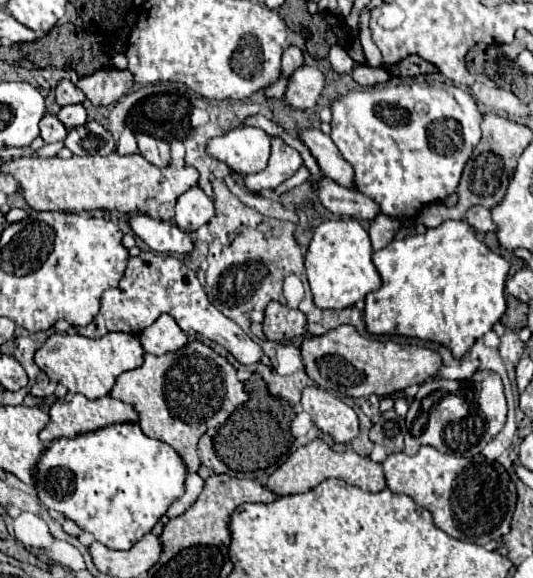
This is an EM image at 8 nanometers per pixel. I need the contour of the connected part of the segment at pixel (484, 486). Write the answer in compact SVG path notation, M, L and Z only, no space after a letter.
M421 446L417 454L391 454L385 462L387 488L395 494L407 494L433 514L437 528L449 536L485 546L491 540L503 538L511 530L511 518L517 504L517 488L509 472L499 462L489 462L485 456L451 456L433 446Z

